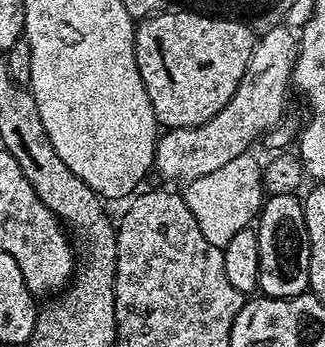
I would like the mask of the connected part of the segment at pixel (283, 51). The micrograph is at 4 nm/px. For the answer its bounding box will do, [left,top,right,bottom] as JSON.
[156,24,298,183]

